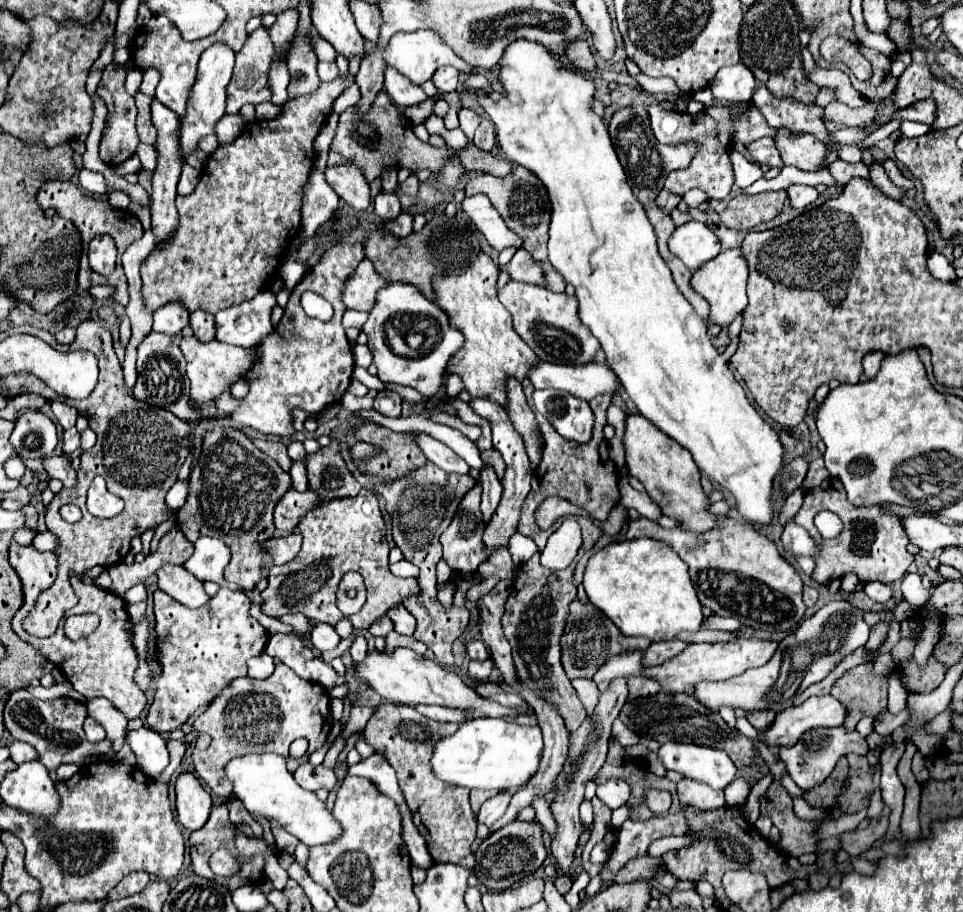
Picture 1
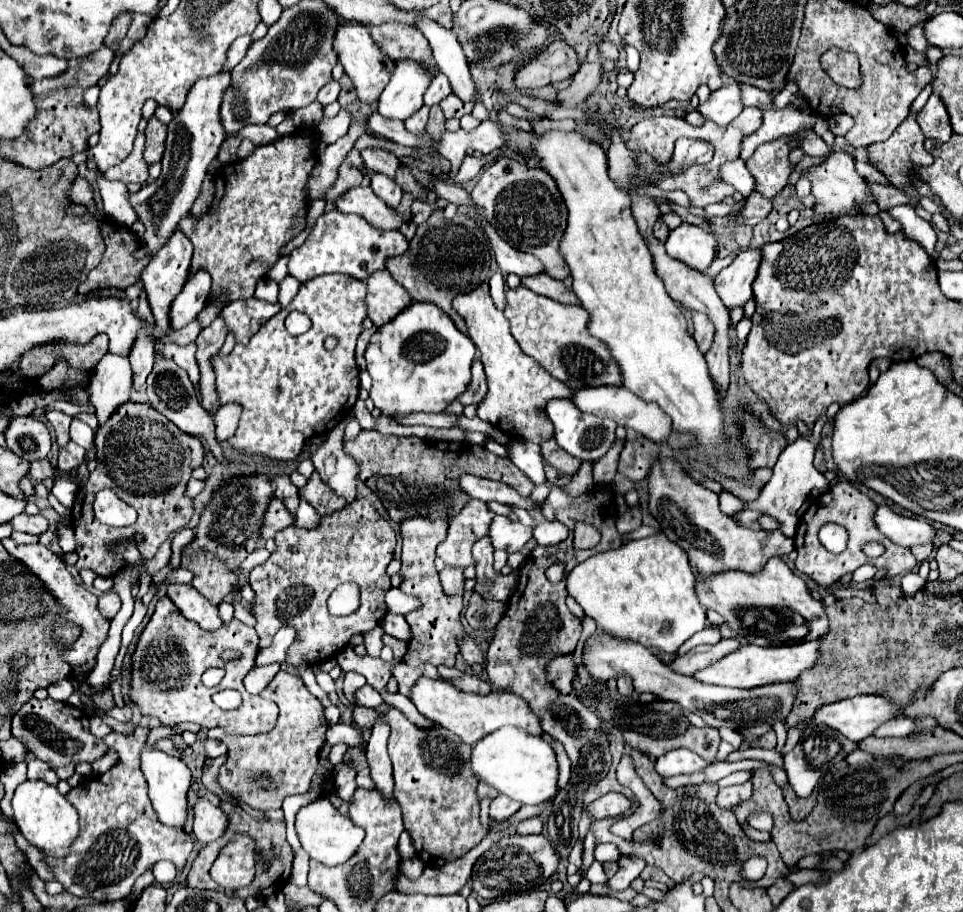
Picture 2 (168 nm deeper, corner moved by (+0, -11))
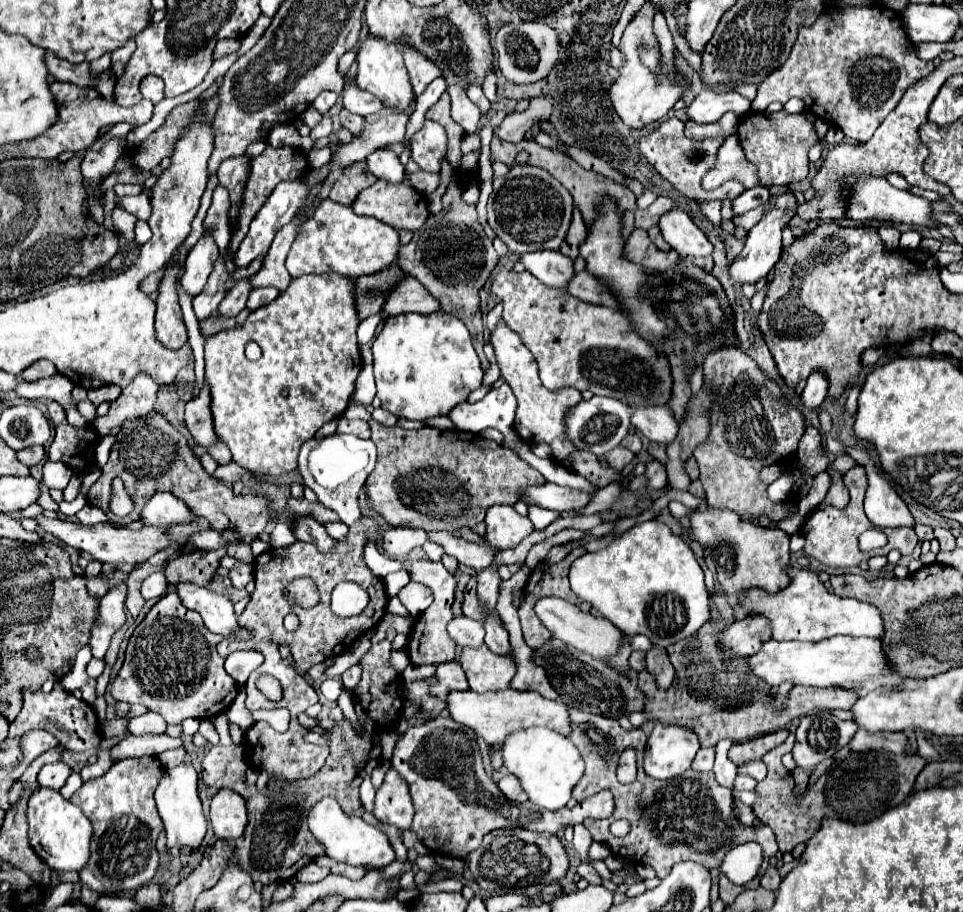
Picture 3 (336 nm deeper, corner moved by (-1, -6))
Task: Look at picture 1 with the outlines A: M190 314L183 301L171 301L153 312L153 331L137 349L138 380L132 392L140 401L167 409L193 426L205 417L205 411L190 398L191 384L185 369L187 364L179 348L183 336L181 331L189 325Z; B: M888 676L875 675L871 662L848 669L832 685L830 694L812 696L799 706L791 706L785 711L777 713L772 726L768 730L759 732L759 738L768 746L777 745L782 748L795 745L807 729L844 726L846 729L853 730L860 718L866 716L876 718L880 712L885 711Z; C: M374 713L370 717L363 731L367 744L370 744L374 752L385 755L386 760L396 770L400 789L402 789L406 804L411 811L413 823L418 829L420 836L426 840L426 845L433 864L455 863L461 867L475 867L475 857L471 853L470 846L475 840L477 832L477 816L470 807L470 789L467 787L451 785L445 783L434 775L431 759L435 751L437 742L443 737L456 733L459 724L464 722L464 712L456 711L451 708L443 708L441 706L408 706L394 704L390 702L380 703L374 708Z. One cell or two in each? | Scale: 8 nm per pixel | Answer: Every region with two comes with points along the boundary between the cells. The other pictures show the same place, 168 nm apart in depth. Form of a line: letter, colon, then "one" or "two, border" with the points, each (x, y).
A: two, border (153, 331), (165, 334), (180, 332)
B: two, border (830, 694), (836, 697), (848, 710), (844, 725)
C: two, border (416, 707), (421, 714), (434, 720), (455, 721), (459, 723)

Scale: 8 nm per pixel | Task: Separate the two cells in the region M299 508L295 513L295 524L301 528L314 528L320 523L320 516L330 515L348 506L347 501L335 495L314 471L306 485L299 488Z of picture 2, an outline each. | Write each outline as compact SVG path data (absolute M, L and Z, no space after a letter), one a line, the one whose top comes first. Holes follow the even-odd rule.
M314 471L306 485L299 488L299 497L312 504L319 516L330 515L348 506L347 501L335 495L319 477L319 472Z
M299 499L299 508L295 513L295 524L293 526L301 528L314 528L320 523L320 516L315 512L312 504L307 503L306 499Z

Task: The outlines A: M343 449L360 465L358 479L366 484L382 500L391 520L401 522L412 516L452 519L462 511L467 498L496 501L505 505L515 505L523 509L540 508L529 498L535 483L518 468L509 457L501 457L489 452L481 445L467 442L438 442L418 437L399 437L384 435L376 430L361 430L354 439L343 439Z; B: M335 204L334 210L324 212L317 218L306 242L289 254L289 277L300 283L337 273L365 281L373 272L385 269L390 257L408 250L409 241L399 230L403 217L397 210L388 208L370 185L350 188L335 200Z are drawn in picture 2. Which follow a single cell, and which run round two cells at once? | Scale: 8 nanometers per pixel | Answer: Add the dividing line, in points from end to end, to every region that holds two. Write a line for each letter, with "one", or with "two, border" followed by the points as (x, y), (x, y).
A: two, border (528, 497), (519, 495), (502, 481), (466, 473), (457, 478), (457, 484), (466, 498)
B: two, border (336, 208), (342, 212), (360, 215), (373, 227), (379, 229), (398, 229)

